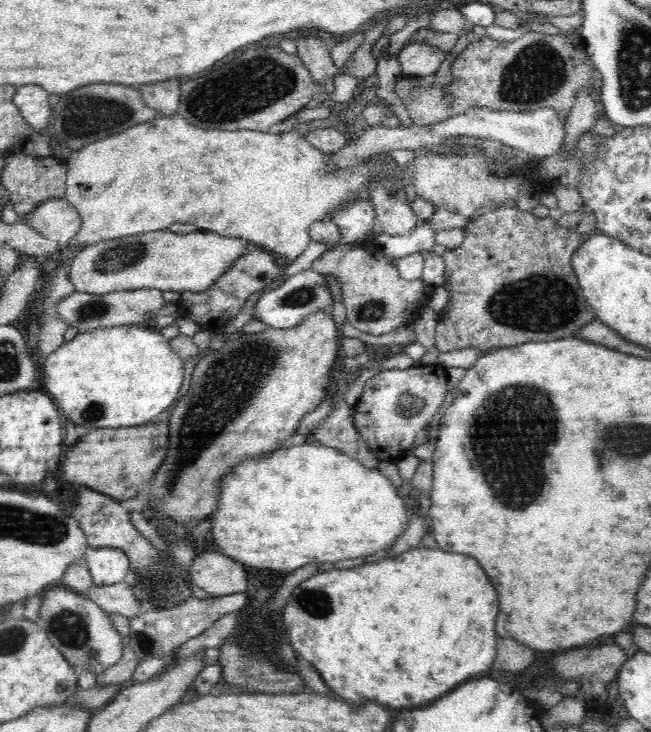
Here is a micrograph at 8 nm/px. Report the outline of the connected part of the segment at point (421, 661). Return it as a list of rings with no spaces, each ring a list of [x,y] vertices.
[[[424,546],[414,548],[402,556],[396,558],[386,558],[376,564],[366,564],[358,566],[352,570],[324,571],[315,574],[305,580],[299,587],[296,587],[291,594],[286,606],[282,609],[282,627],[285,630],[285,638],[294,651],[300,652],[314,668],[321,674],[323,681],[338,698],[345,702],[350,702],[350,706],[360,706],[364,701],[378,700],[380,706],[390,706],[396,710],[414,710],[424,704],[434,702],[436,698],[454,690],[460,684],[464,684],[468,679],[477,677],[481,672],[486,672],[492,668],[497,653],[496,642],[496,614],[498,614],[498,594],[494,586],[490,584],[490,578],[486,572],[472,560],[470,556],[464,554],[454,554],[454,552],[444,552],[440,549],[424,550]]]

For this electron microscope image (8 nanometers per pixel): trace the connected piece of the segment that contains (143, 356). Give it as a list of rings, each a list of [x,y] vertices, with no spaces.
[[[149,325],[99,329],[98,331],[91,331],[84,335],[78,333],[71,341],[64,343],[58,350],[55,350],[52,354],[47,356],[43,364],[43,386],[48,390],[48,394],[54,403],[59,405],[62,411],[66,412],[65,416],[68,416],[74,424],[86,428],[86,430],[80,430],[81,435],[92,429],[122,428],[147,424],[152,421],[152,418],[156,418],[158,414],[162,414],[164,410],[168,410],[168,408],[178,400],[178,392],[180,392],[180,388],[182,388],[182,380],[184,380],[184,362],[176,355],[176,352],[174,352],[168,340],[169,338],[160,334],[159,330],[154,331]]]

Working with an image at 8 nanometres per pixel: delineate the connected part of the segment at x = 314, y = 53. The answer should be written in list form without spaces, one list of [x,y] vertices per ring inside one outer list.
[[[314,34],[298,38],[297,54],[316,84],[324,85],[326,78],[339,74],[340,69],[334,65],[326,41]]]

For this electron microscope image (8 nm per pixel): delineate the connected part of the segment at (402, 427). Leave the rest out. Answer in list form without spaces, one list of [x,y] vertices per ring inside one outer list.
[[[442,363],[428,365],[418,365],[405,369],[392,369],[381,371],[381,373],[369,378],[364,385],[362,395],[355,404],[355,411],[353,412],[354,425],[360,431],[360,435],[364,437],[368,448],[376,455],[376,458],[384,462],[395,462],[398,458],[412,452],[414,449],[414,442],[420,430],[424,430],[434,414],[440,410],[447,390],[448,376],[446,375],[446,368]]]

